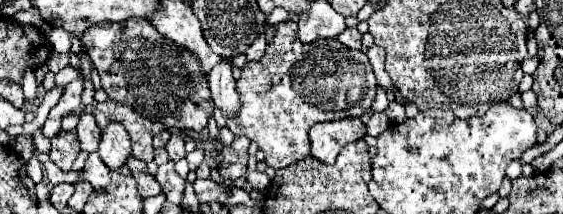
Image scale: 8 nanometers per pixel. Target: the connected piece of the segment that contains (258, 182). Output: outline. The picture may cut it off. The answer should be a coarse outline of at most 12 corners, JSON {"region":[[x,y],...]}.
{"region":[[248,171],[246,179],[254,189],[266,189],[270,177],[262,171]]}

